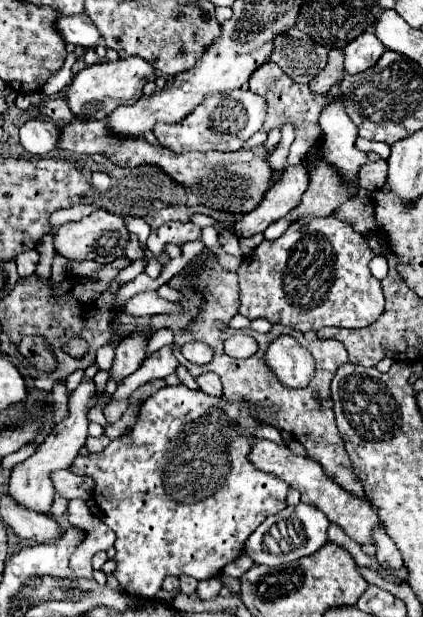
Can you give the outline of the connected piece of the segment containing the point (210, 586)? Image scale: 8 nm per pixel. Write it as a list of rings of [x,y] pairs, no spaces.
[[[211,577],[211,579],[207,579],[207,581],[199,581],[199,585],[197,585],[197,595],[199,595],[201,599],[217,597],[221,585],[223,585],[221,577]]]

